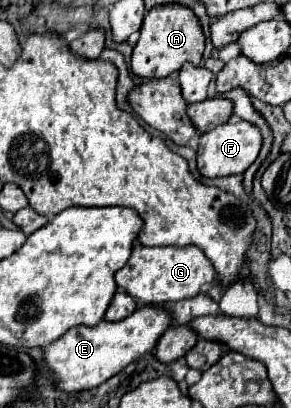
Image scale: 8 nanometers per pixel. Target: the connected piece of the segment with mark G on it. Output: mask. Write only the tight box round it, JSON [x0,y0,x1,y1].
[114,244,216,304]

